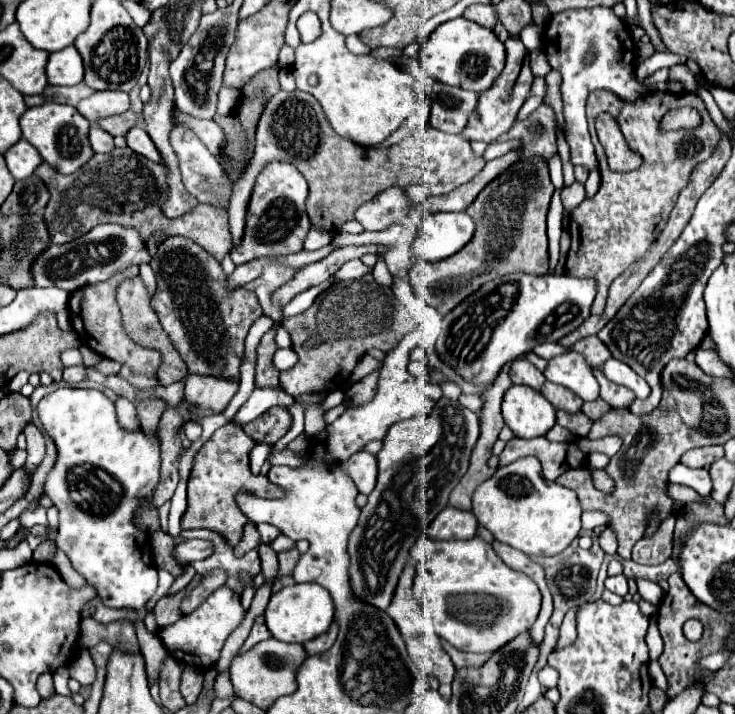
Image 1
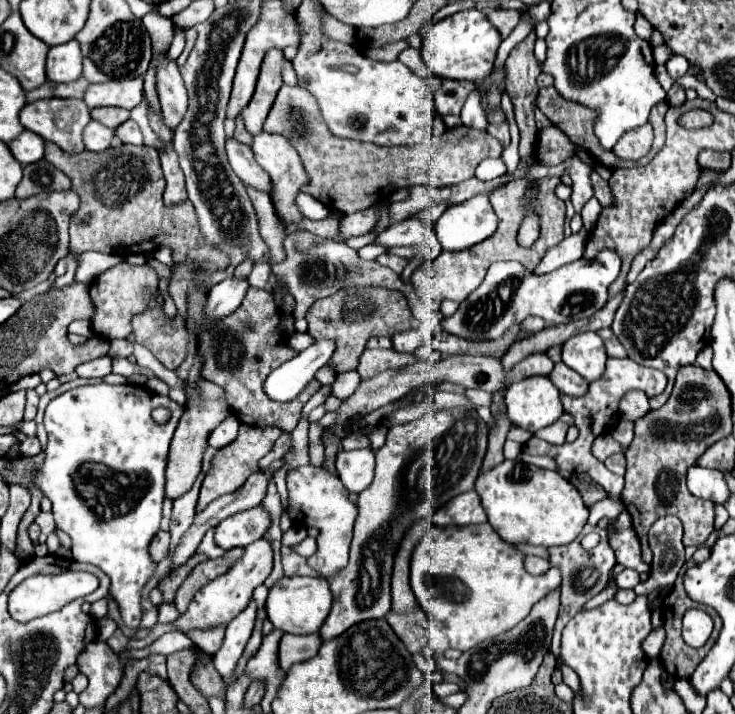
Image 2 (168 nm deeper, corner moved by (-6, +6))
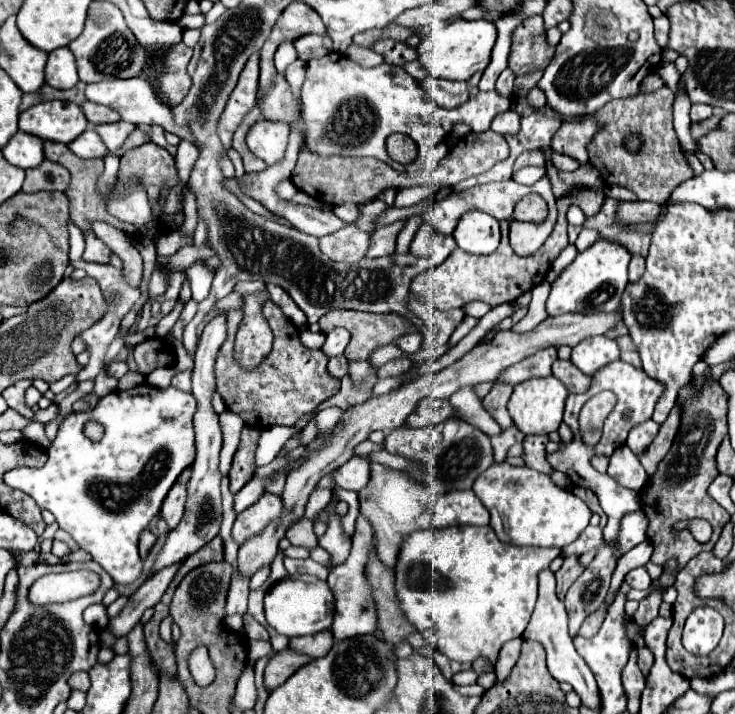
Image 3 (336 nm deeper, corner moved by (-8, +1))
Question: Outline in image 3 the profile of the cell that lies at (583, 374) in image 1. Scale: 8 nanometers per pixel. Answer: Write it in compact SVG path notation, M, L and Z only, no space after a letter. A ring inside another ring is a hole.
M588 337L572 349L572 363L586 375L594 375L600 367L620 359L620 349L614 339Z

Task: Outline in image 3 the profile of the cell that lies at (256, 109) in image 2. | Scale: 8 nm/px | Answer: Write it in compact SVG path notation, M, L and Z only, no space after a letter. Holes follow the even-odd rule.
M300 1L290 3L284 15L280 15L280 19L276 21L270 37L266 39L260 51L260 91L266 91L272 85L272 79L277 73L274 66L274 53L280 43L284 41L292 43L306 34L323 35L323 33L326 34L326 27L320 15L312 11L312 7Z

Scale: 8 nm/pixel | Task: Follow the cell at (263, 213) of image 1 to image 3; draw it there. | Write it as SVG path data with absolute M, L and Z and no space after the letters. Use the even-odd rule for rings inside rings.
M260 119L250 127L246 135L246 143L250 151L264 159L266 165L272 165L284 157L288 145L288 123L286 121L268 121Z

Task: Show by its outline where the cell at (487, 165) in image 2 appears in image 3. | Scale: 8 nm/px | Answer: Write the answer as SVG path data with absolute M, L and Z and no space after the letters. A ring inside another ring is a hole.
M433 236L432 237L432 266L443 263L448 255L457 247L452 236Z

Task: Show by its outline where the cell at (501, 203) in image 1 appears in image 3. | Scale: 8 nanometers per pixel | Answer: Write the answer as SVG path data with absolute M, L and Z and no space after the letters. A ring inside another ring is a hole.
M588 189L572 191L572 195L558 199L558 221L554 225L554 233L550 233L550 237L540 247L540 251L536 251L534 255L528 255L528 257L520 257L512 251L512 247L508 245L508 221L504 221L502 241L494 253L490 253L486 257L476 257L476 255L466 253L466 251L454 249L444 263L432 267L426 273L428 281L426 281L426 285L422 285L422 289L420 289L420 277L412 281L412 293L440 311L464 307L470 301L488 301L492 305L510 303L510 301L518 299L522 293L530 291L538 283L542 283L552 261L568 245L568 235L566 235L566 227L568 227L566 211L568 211L568 207L578 205L584 211L584 215L590 217L590 215L600 211L602 203L604 203L604 195L600 191L588 191Z

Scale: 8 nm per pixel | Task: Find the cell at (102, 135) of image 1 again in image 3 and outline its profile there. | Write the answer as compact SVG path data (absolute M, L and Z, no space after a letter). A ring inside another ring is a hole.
M92 127L86 129L72 143L68 143L68 149L74 155L78 155L80 159L92 159L92 157L104 157L106 155L106 147L104 147L100 135L96 135L96 131Z

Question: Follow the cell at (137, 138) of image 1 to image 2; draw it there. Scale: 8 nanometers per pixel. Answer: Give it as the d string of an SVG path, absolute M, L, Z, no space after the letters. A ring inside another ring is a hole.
M126 120L122 126L116 128L114 134L120 136L120 140L124 144L138 144L138 146L144 144L144 136L142 136L142 132L134 120Z

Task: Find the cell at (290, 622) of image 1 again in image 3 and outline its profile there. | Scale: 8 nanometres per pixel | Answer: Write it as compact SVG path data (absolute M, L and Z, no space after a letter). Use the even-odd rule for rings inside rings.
M298 575L298 577L284 577L278 581L264 597L266 621L286 637L298 635L314 635L332 627L334 619L334 595L326 581L314 575Z

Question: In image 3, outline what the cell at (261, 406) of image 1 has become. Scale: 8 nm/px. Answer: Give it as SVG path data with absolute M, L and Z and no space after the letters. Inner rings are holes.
M336 327L332 329L330 333L326 333L326 343L322 347L322 351L328 355L328 357L336 357L336 355L342 355L346 345L350 343L350 335L344 327Z

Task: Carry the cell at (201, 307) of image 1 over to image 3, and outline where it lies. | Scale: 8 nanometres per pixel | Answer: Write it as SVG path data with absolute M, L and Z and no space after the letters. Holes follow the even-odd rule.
M272 303L263 304L263 316L266 317L272 333L274 333L274 347L268 359L258 369L244 371L234 359L234 337L236 329L243 319L241 310L228 310L226 315L226 329L228 337L218 351L214 375L216 375L216 389L222 395L226 407L242 415L246 425L250 427L274 427L274 425L288 425L292 427L300 421L306 413L314 411L322 401L330 399L340 391L340 379L332 377L326 369L328 357L322 351L306 349L300 341L300 331L284 317L284 313Z

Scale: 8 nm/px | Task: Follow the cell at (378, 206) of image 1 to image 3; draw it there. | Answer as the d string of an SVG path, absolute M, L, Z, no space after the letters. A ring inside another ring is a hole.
M348 225L332 235L320 239L320 249L332 261L358 263L368 251L368 237L364 231L356 231L356 227Z

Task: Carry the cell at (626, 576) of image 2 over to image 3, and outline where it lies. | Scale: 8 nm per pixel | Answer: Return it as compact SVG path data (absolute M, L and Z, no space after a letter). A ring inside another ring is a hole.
M638 567L638 569L632 569L628 575L626 575L626 581L630 583L632 589L648 589L652 579L646 571L646 567Z

